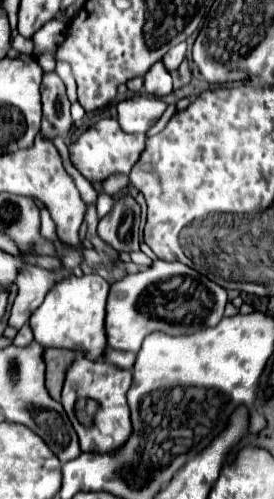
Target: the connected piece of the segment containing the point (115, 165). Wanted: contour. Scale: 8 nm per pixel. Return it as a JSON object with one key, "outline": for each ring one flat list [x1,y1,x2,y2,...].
{"outline":[[104,118,98,124,94,124,92,128,88,128,70,146,70,160,94,184,94,188,100,190,100,182,106,176,110,176,114,172,124,172,124,174,130,172,130,168,138,160,138,154,144,148,144,140,146,140,144,134,126,134,126,132,122,132,122,128,118,126,116,120]]}

